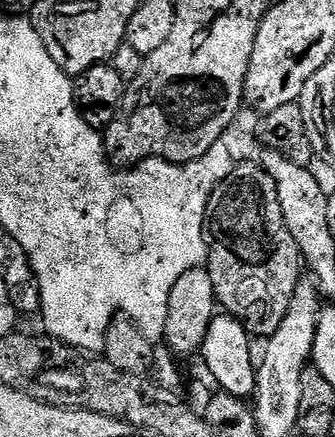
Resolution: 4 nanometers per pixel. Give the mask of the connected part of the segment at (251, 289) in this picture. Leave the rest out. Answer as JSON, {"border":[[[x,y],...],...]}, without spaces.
{"border":[[[240,161],[229,172],[229,176],[225,176],[222,184],[211,193],[207,205],[205,233],[205,267],[212,276],[216,303],[252,335],[271,335],[279,327],[281,320],[285,320],[285,312],[289,312],[289,300],[293,300],[293,292],[297,292],[301,277],[301,255],[297,240],[289,236],[285,216],[281,216],[281,200],[277,196],[277,188],[270,176],[263,171],[262,165],[255,163],[254,166],[251,162]]]}

